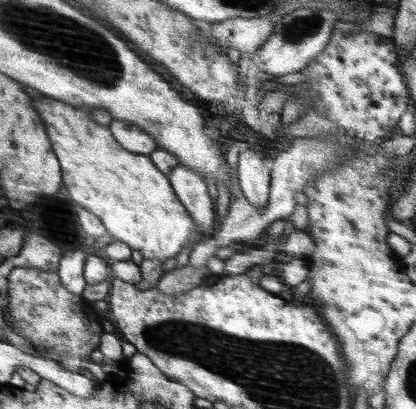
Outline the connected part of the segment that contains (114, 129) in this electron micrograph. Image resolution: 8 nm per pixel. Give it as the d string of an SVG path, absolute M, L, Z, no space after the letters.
M113 120L109 124L109 130L126 150L133 153L149 155L157 149L156 141L132 123Z

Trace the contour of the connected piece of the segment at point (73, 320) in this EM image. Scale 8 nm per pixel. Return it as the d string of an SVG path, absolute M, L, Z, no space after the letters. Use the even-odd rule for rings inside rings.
M20 267L10 273L7 284L8 306L4 319L12 330L30 342L40 357L58 363L62 368L80 374L82 370L91 372L98 382L104 381L102 368L90 360L90 352L98 349L102 338L100 315L88 306L88 302L65 287L56 271L39 268ZM66 356L66 358L62 358ZM84 366L84 368L67 368Z

